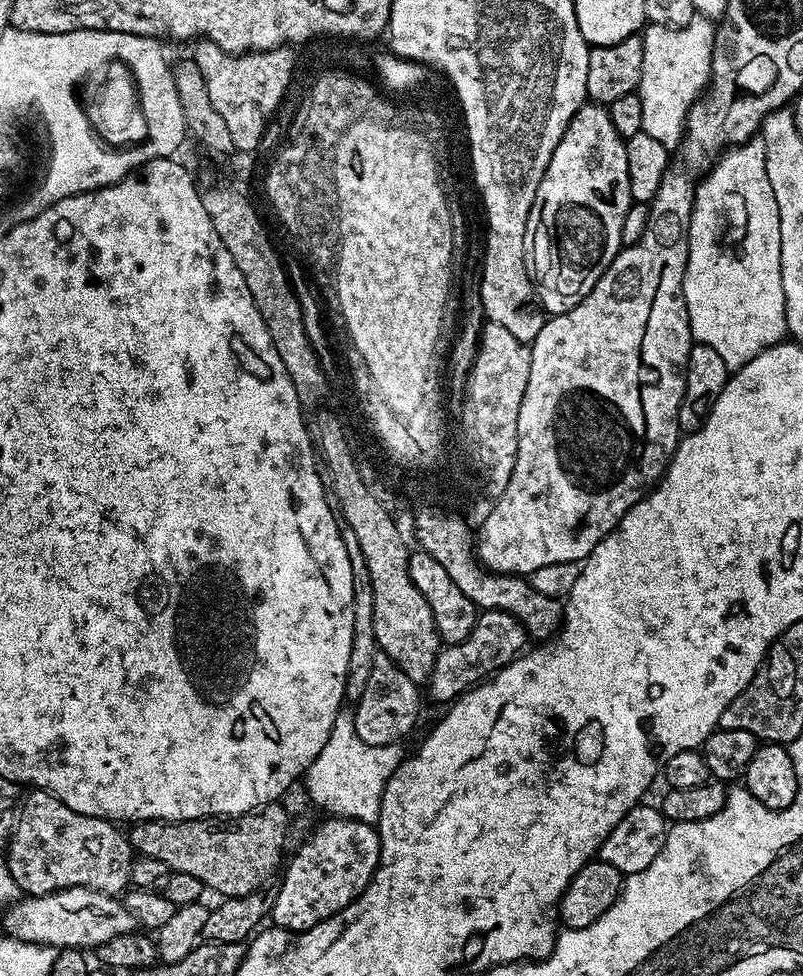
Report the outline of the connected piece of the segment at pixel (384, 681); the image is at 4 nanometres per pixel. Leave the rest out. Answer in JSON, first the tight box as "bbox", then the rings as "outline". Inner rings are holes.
{"bbox":[352,654,421,746],"outline":[[[377,654],[370,670],[370,682],[362,698],[355,701],[352,725],[356,727],[358,738],[370,746],[382,746],[403,741],[403,736],[416,724],[420,716],[421,689],[389,656]]]}

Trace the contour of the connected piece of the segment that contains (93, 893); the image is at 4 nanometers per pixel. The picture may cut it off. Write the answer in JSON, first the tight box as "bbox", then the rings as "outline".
{"bbox":[6,888,138,950],"outline":[[[63,888],[61,892],[51,892],[45,896],[25,895],[7,909],[6,915],[8,915],[7,935],[25,940],[27,944],[43,944],[57,950],[62,948],[90,950],[97,944],[105,944],[110,938],[116,938],[118,934],[134,932],[138,928],[136,919],[128,913],[127,908],[116,896],[108,896],[93,888]]]}

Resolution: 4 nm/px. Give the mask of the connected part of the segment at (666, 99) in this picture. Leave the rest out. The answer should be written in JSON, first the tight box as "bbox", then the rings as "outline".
{"bbox":[638,15,717,134],"outline":[[[695,15],[680,28],[648,24],[643,29],[642,78],[638,89],[642,98],[642,126],[653,134],[683,133],[690,106],[712,77],[712,47],[717,25],[707,16]]]}

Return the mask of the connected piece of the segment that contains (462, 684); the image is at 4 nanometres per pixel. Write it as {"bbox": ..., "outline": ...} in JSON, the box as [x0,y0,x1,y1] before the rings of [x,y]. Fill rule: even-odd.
{"bbox":[426,610,526,702],"outline":[[[484,610],[477,615],[476,624],[461,644],[449,644],[441,647],[436,656],[432,676],[428,679],[426,692],[436,700],[451,702],[469,688],[489,679],[493,674],[505,668],[511,660],[525,651],[526,633],[524,627],[509,612]]]}

